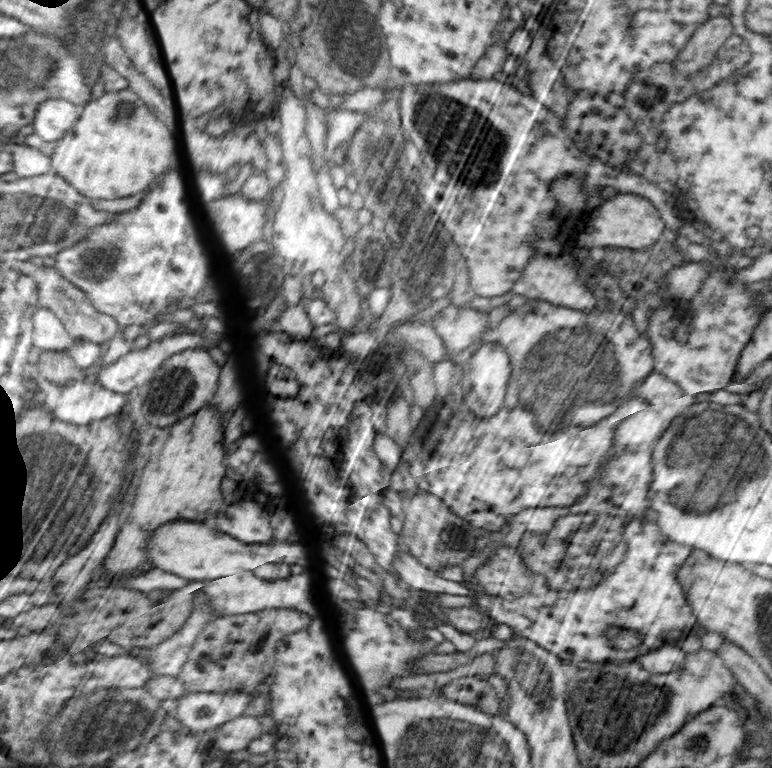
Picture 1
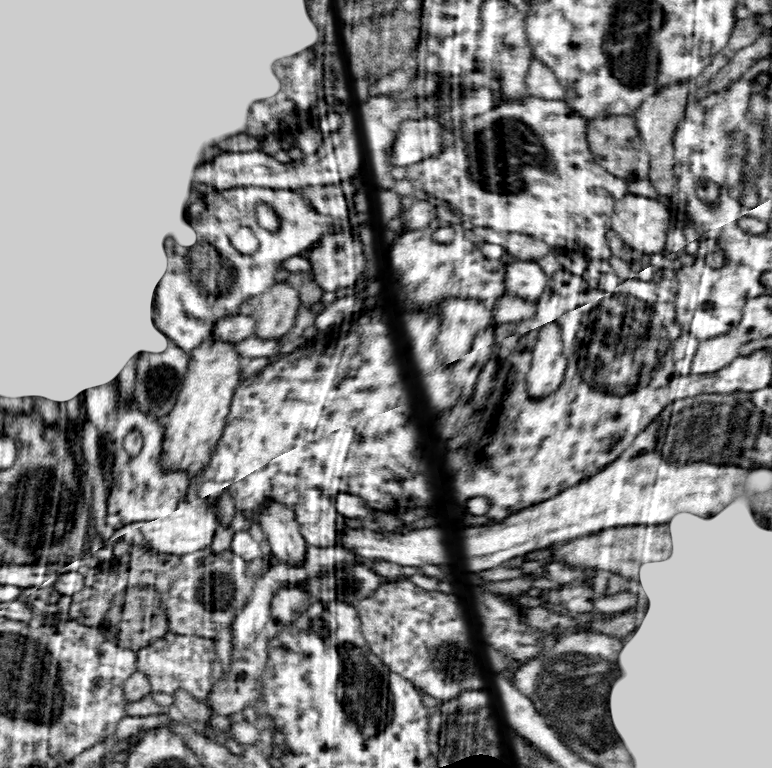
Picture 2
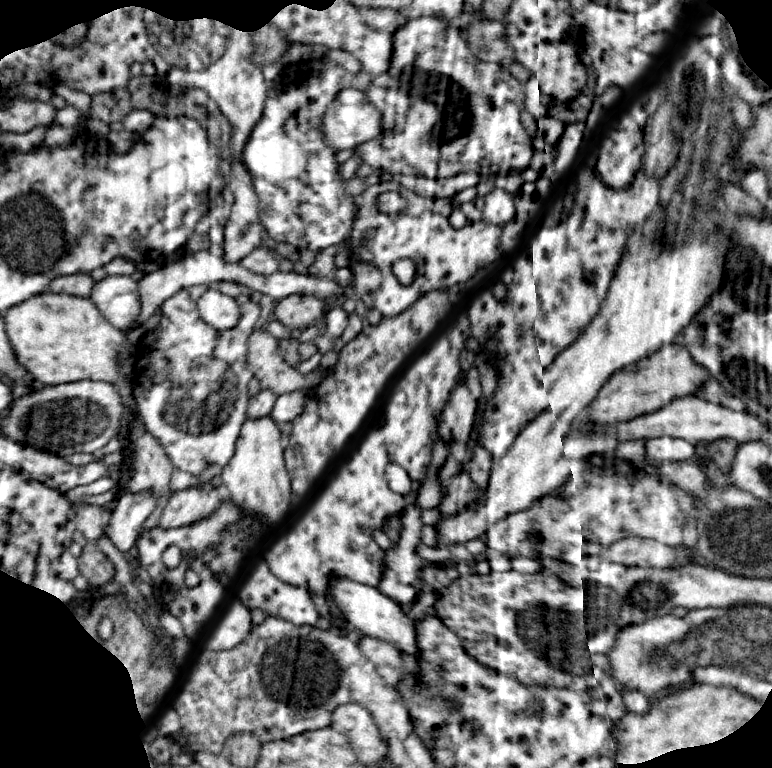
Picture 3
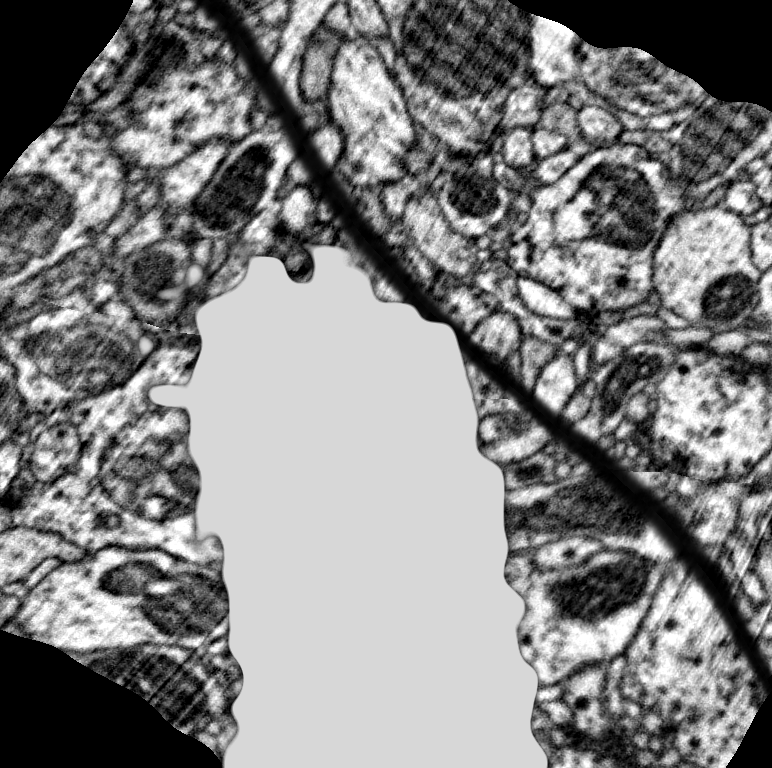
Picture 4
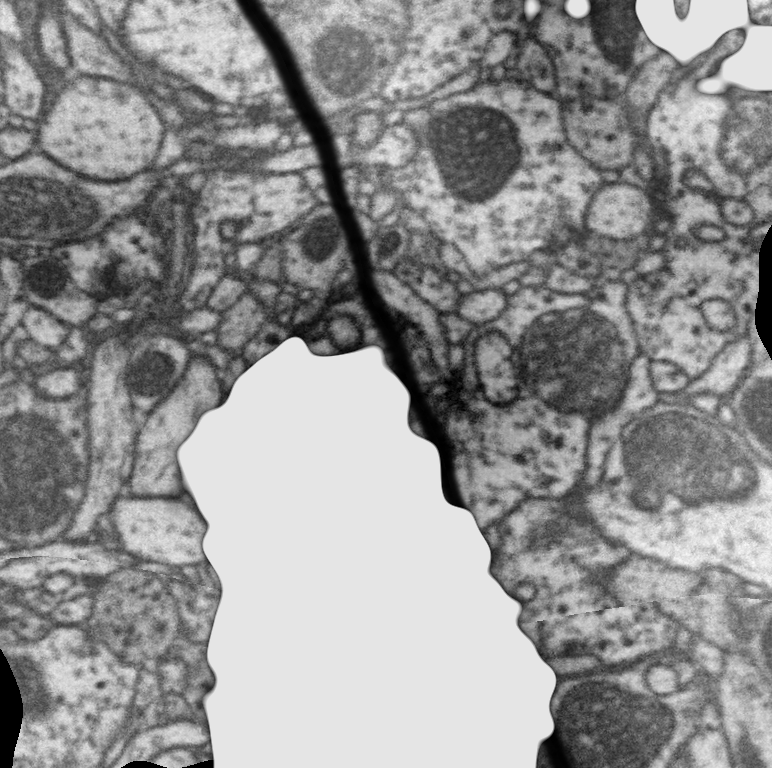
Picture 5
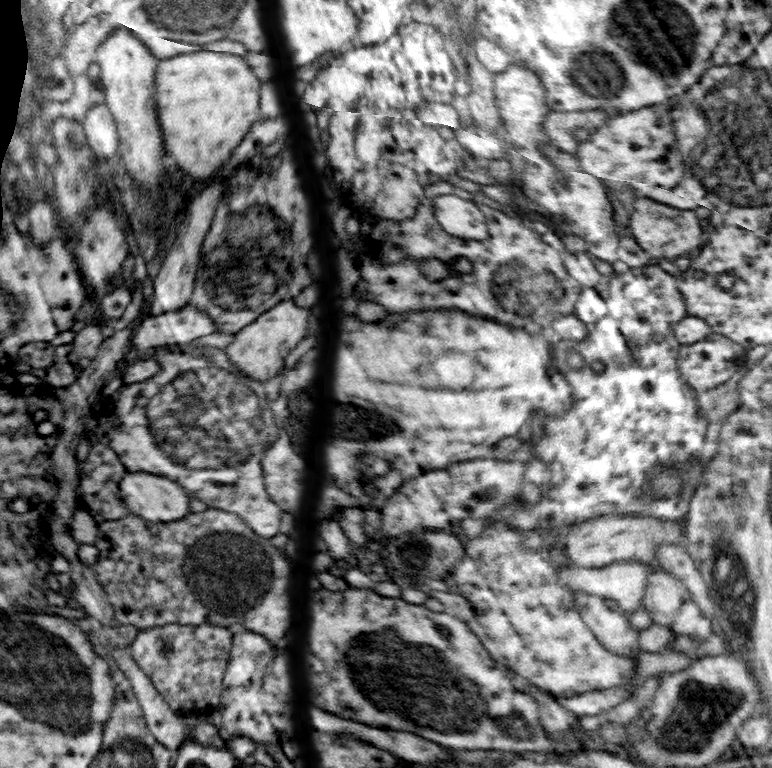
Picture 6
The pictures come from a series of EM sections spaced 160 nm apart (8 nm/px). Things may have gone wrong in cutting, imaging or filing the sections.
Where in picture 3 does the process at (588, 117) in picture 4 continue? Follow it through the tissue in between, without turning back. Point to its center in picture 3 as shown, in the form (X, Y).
(123, 525)

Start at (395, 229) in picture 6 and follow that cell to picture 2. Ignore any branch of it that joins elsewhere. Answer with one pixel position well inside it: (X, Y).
(438, 272)

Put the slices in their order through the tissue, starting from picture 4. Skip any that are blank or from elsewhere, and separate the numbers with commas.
4, 1, 5, 2, 3, 6

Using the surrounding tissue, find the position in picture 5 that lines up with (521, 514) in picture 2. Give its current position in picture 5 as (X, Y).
(513, 510)

